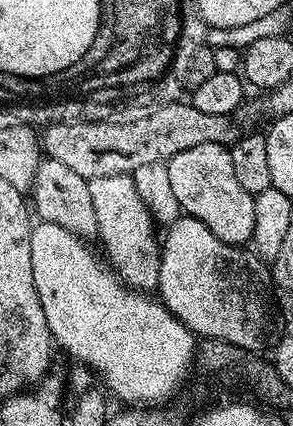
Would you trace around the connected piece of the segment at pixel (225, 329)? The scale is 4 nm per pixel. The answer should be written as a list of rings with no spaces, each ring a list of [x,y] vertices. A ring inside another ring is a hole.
[[[185,214],[169,225],[166,240],[161,241],[162,261],[160,262],[160,282],[156,292],[166,308],[195,337],[208,340],[226,340],[232,346],[242,349],[246,354],[258,354],[263,350],[262,343],[266,340],[266,323],[270,316],[266,313],[266,300],[258,289],[261,282],[261,272],[264,272],[263,261],[257,255],[243,250],[241,247],[225,244],[204,222]]]

